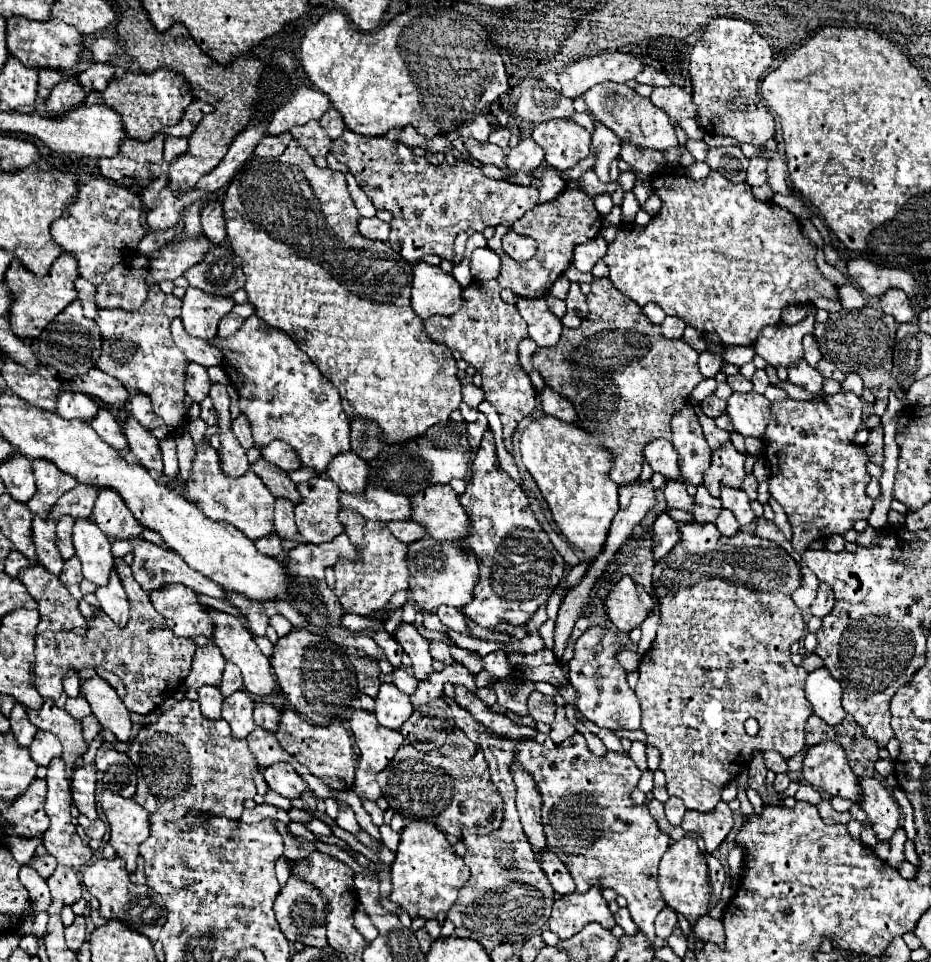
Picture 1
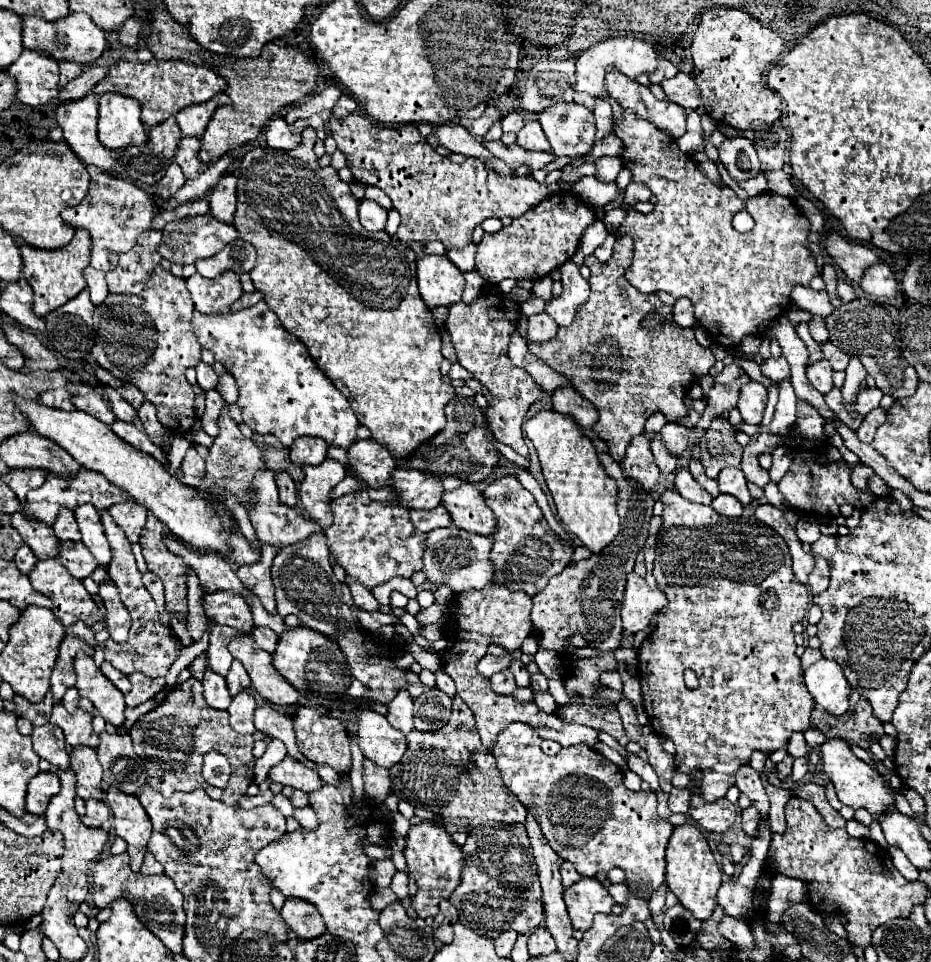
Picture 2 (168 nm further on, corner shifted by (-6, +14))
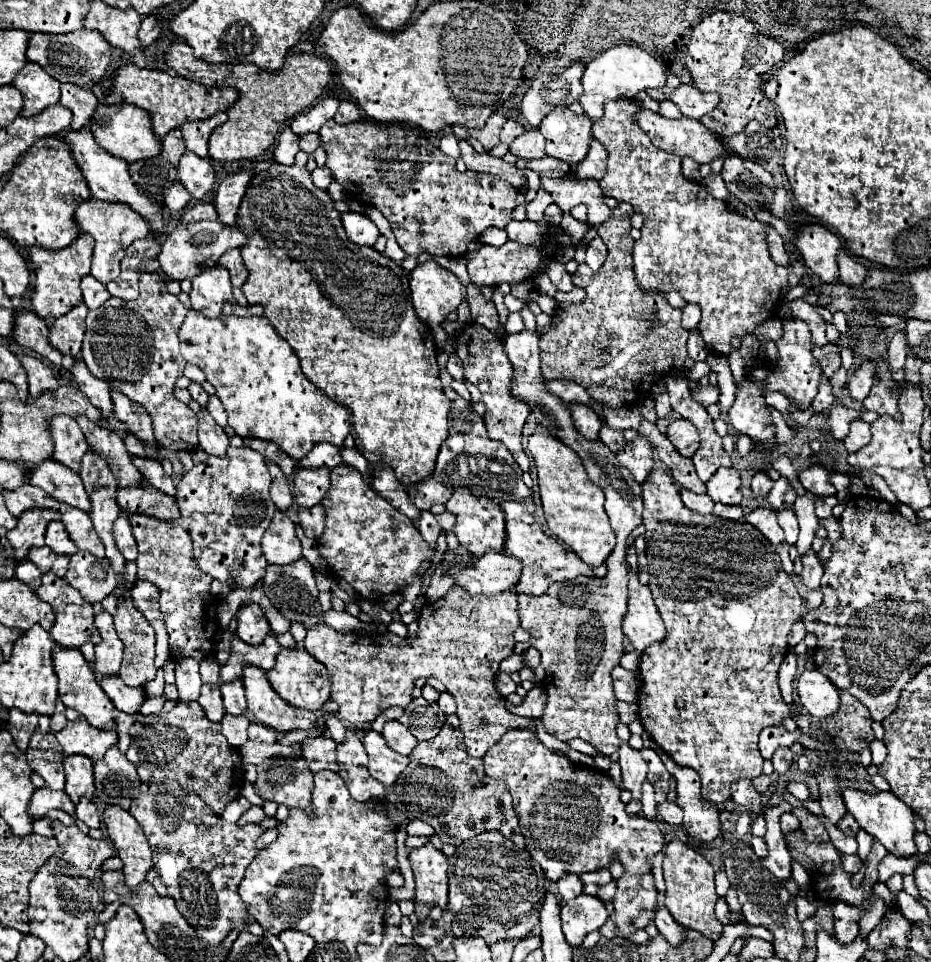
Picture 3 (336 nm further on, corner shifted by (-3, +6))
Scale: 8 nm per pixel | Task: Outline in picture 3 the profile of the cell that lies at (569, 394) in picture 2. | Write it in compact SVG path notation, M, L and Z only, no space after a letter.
M573 404L571 406L571 418L573 418L573 424L575 424L577 432L581 432L587 440L597 440L601 420L589 406Z

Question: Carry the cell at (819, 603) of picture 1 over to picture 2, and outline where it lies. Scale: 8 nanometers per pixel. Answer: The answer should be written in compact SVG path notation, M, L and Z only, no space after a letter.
M814 556L814 570L808 576L808 584L810 584L812 594L822 594L828 588L828 582L830 582L828 574L830 574L828 562L820 556Z

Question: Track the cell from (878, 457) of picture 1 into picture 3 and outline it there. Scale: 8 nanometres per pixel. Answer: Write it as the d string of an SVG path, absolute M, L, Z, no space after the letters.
M855 420L851 424L851 432L845 438L845 448L847 452L857 452L861 450L867 442L871 440L871 424L867 424L865 420Z

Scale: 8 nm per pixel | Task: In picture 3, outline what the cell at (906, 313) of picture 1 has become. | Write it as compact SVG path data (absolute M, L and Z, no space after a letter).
M845 252L839 258L839 270L841 270L841 282L847 286L861 286L867 278L867 268L861 262L847 256Z

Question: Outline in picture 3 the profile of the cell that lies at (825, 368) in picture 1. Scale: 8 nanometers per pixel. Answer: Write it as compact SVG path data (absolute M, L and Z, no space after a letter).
M827 344L827 346L821 346L821 348L813 348L813 356L819 360L821 368L823 368L823 374L827 378L833 376L833 372L837 368L841 368L841 356L839 356L839 348L835 344Z

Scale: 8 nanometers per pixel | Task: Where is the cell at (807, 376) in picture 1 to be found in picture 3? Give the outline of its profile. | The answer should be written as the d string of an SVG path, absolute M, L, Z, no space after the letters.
M821 376L821 382L819 382L819 392L817 392L817 396L813 398L811 408L813 408L815 412L823 412L823 410L827 410L827 408L833 404L833 400L835 400L835 396L833 396L833 392L831 392L829 378Z

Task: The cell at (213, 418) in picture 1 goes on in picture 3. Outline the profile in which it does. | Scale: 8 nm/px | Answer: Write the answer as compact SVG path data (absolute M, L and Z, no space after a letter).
M201 408L197 418L199 418L199 448L203 448L211 456L225 456L225 450L229 446L225 430L213 420L207 408Z

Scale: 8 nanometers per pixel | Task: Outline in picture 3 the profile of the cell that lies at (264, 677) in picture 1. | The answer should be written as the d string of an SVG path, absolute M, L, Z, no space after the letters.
M245 666L241 680L247 690L247 708L261 724L287 732L309 730L317 722L317 712L295 708L279 696L273 696L273 688L261 668Z

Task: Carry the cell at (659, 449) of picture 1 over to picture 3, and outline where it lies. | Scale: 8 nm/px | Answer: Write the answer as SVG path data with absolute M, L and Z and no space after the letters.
M689 420L671 422L667 428L667 438L681 456L691 458L691 454L697 450L699 434L697 434L697 428Z

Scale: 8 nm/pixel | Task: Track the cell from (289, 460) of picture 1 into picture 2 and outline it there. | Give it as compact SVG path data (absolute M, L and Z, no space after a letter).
M302 436L290 448L290 460L298 466L322 464L328 458L328 444L322 438Z

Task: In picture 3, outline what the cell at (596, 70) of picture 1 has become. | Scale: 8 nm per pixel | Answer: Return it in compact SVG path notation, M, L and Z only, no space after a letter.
M619 44L613 48L603 50L593 60L585 62L585 72L581 78L583 94L577 98L577 102L583 106L585 114L591 120L599 120L603 114L603 102L605 100L617 100L617 98L635 98L637 92L647 88L663 88L665 86L665 68L659 64L655 56L645 52L639 46L631 44Z

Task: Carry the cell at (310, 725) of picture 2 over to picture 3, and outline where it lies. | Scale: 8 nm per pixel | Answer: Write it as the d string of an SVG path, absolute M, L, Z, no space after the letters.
M327 736L305 738L301 744L301 756L313 774L321 770L339 772L337 744L333 738L327 738Z

